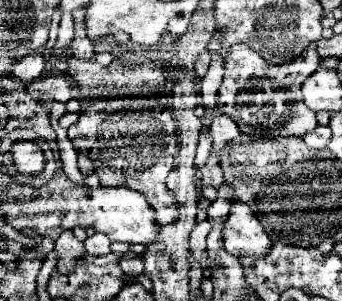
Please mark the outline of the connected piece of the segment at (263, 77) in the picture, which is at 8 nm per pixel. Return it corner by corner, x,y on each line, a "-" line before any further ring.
246,44
232,46
224,62
224,80
218,92
218,110
222,114
228,114
244,134
246,134
246,124
250,124
250,128
258,132
258,120
246,120
246,116
258,116
258,112
266,108
266,104
258,104
258,92
262,92
262,96
270,96
270,92
294,92
294,88
302,88
306,80
306,72
310,74
316,72
318,64
320,60
318,54
314,52
314,44
310,44
300,56
296,56
294,64
288,62
282,66
272,66
258,52
252,52

